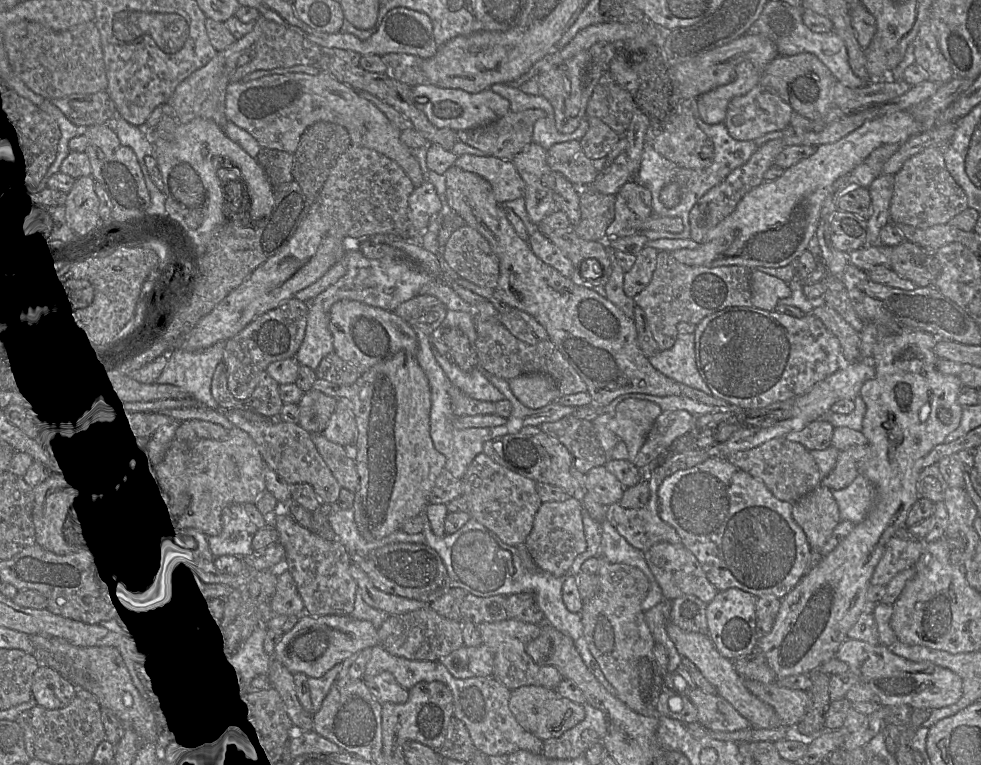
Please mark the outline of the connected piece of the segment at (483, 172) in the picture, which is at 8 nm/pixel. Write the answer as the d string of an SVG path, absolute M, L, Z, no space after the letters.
M463 154L457 157L454 165L486 179L491 184L496 201L501 205L524 197L526 185L512 160Z

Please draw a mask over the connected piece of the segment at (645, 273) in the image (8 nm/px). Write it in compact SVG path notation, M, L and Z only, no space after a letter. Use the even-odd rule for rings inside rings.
M645 246L637 255L636 262L624 275L623 289L628 297L634 298L651 281L657 265L658 250Z

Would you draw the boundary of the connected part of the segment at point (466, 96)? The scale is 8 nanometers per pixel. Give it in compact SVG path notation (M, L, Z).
M419 84L411 87L411 102L421 110L437 128L466 130L496 121L510 111L507 99L485 89L478 93L468 93L461 89L440 88L432 84Z

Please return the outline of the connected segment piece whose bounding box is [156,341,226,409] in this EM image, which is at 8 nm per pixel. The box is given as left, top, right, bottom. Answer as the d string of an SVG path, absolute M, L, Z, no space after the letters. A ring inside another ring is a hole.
M225 342L195 352L171 350L156 383L182 388L201 406L219 409L211 393L211 383L217 365L223 361Z

